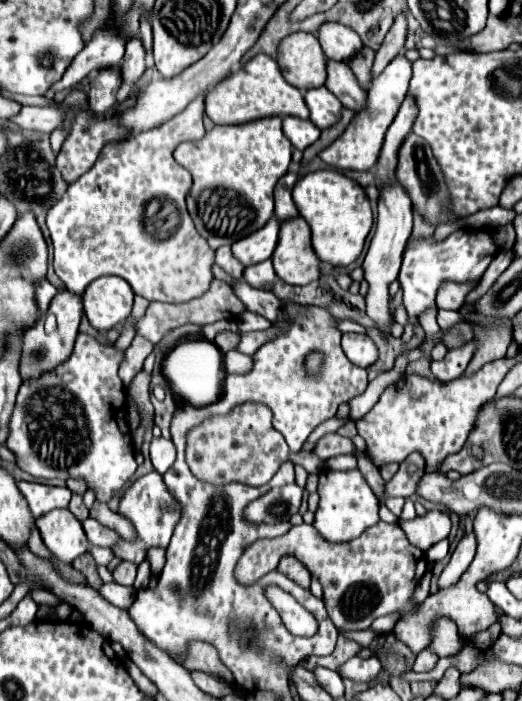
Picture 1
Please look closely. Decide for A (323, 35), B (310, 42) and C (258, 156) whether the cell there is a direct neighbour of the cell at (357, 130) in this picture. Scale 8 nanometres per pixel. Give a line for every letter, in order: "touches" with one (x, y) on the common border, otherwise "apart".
A: apart
B: apart
C: apart

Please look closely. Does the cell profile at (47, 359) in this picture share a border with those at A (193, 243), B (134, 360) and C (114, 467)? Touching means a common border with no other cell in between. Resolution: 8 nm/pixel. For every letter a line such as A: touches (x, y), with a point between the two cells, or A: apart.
A: touches (71, 292)
B: apart
C: touches (57, 366)

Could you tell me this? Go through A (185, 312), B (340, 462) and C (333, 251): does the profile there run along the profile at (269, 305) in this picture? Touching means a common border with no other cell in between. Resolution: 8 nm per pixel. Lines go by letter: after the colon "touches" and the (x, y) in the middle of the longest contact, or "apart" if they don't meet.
A: touches (239, 299)
B: apart
C: apart

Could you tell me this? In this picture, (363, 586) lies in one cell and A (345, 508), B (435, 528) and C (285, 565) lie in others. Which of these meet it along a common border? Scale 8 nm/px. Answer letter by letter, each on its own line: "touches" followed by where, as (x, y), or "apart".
A: touches (345, 540)
B: touches (408, 539)
C: touches (295, 559)

